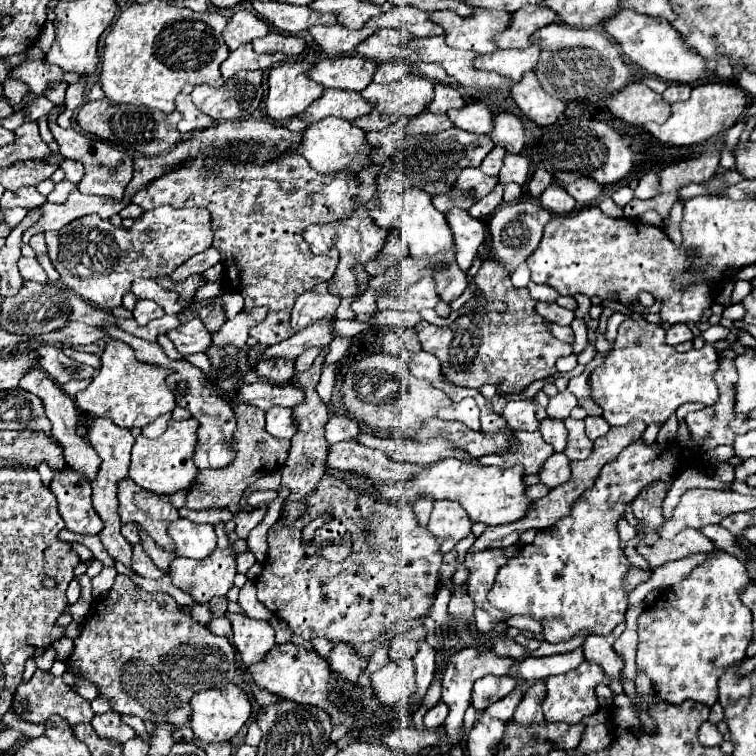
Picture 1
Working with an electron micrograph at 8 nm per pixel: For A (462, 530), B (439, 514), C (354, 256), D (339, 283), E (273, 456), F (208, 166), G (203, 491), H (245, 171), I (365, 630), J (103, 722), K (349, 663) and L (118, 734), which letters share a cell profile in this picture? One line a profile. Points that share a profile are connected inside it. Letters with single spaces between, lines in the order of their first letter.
A B
C D
E G
F H
I
J L
K

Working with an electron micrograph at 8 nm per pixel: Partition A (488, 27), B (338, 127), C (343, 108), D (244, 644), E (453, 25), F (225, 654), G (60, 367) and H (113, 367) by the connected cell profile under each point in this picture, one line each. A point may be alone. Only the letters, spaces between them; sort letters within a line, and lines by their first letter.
A E
B
C
D
F
G
H

